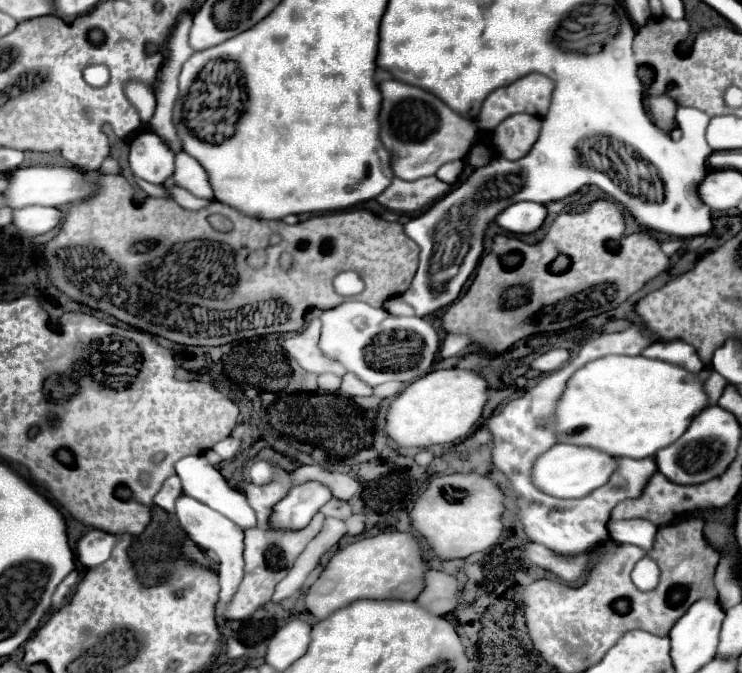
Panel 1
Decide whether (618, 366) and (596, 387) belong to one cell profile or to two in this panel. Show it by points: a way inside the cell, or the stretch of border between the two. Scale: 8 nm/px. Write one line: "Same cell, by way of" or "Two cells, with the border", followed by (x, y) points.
Same cell, by way of (607, 376)

